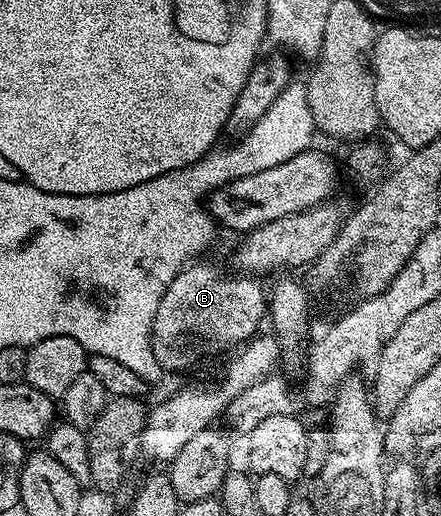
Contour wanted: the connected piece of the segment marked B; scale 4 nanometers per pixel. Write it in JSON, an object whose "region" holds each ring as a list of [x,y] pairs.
{"region":[[[195,260],[184,266],[173,284],[165,288],[161,304],[157,304],[150,347],[157,364],[165,372],[187,370],[210,354],[219,354],[230,346],[238,347],[256,337],[258,326],[262,322],[264,325],[268,295],[265,286],[259,283],[262,281],[242,272],[226,274],[221,267],[203,261]]]}

